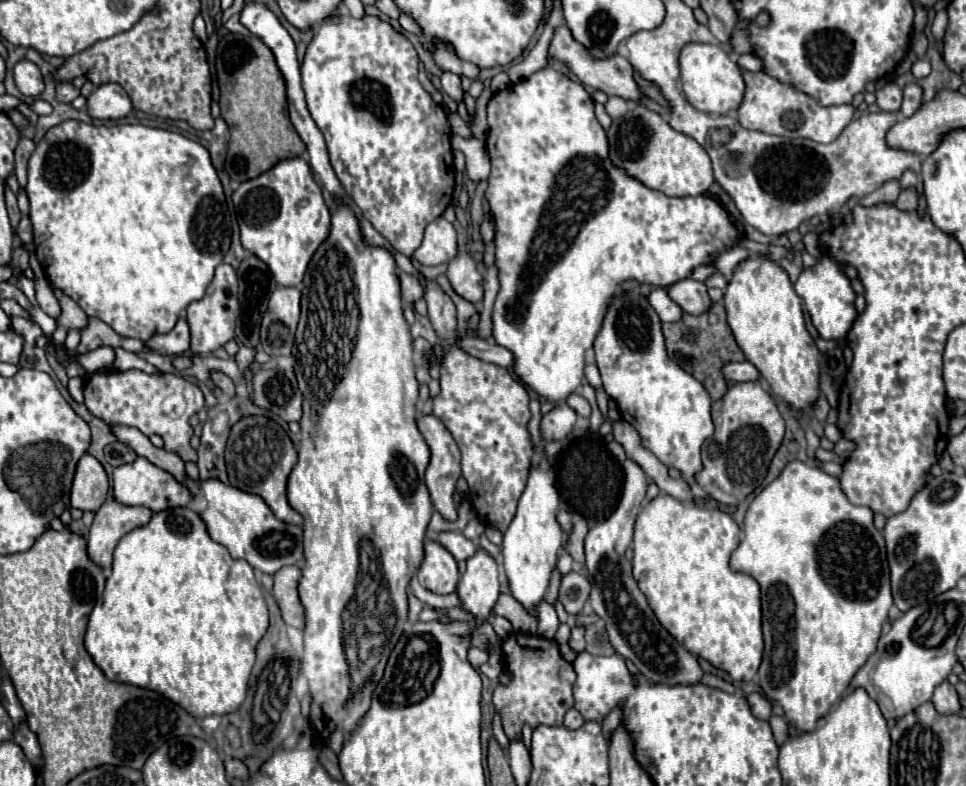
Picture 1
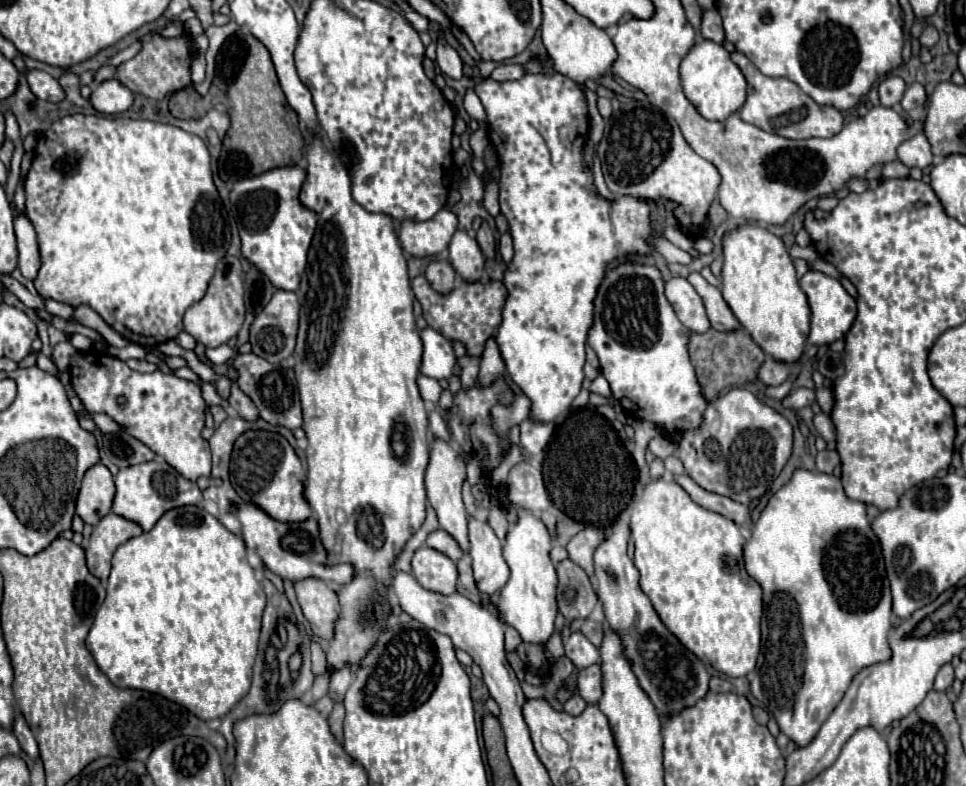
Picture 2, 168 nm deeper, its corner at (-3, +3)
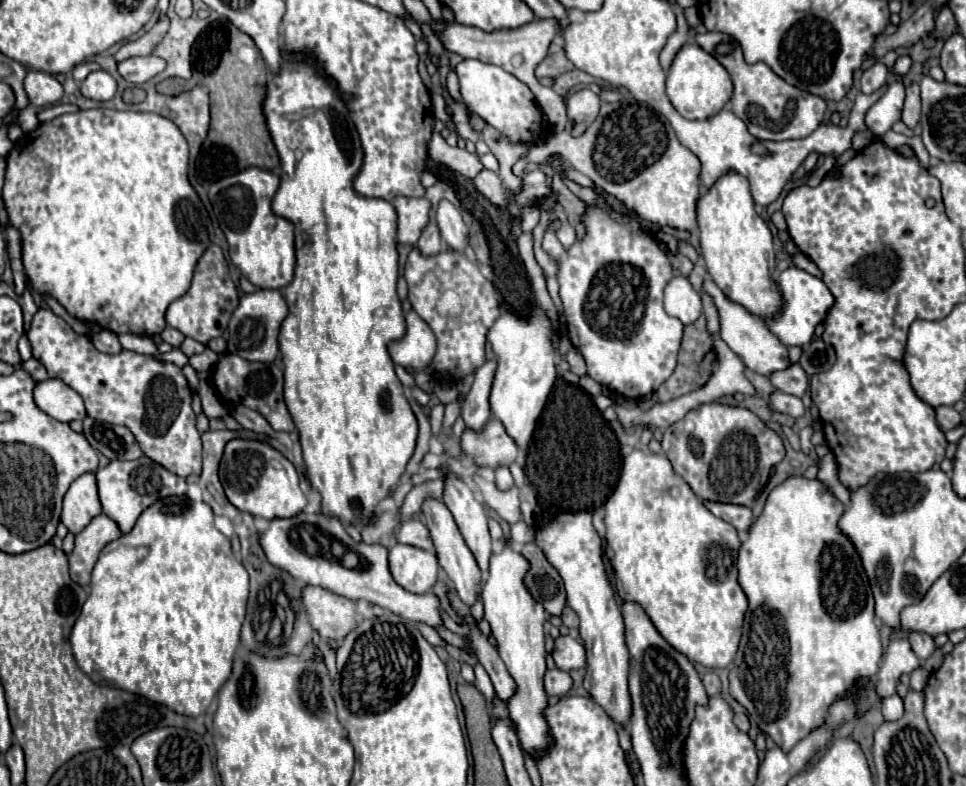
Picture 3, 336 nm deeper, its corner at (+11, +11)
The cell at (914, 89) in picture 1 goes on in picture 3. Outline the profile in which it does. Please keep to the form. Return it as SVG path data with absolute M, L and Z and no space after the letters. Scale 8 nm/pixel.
M892 82L884 96L866 112L866 128L874 136L884 136L900 120L904 106L904 84Z

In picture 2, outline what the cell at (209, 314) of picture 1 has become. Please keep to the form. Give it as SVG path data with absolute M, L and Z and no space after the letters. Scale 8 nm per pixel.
M224 256L216 266L216 274L210 280L204 298L186 310L184 330L190 332L196 338L196 342L204 344L206 348L216 348L220 344L226 344L232 336L238 334L244 316L246 316L246 308L242 296L242 266L236 256Z

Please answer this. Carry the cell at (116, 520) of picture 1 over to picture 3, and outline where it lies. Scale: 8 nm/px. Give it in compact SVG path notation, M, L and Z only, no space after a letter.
M106 514L96 516L78 536L76 536L76 548L74 552L68 556L70 560L70 578L80 584L80 586L88 586L90 584L90 574L92 568L98 560L100 550L120 538L122 532L118 528L118 524L114 520L110 520Z

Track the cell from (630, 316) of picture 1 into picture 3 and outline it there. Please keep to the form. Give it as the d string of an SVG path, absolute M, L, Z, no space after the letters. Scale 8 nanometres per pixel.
M590 206L580 222L584 226L584 238L578 240L580 254L570 254L556 238L558 222L552 222L542 238L542 248L558 264L560 300L566 314L566 328L572 344L580 350L586 360L588 376L594 378L602 388L622 394L628 400L638 400L652 394L676 368L676 354L682 340L684 324L664 312L664 288L674 278L672 264L664 246L648 232L644 232L632 216L628 222L616 222L608 212L598 206Z

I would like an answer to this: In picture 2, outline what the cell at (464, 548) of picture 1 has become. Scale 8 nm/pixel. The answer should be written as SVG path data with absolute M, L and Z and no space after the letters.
M436 530L436 532L432 532L432 534L428 536L426 544L428 544L430 548L434 548L434 550L446 554L446 556L452 558L454 562L458 562L460 558L466 556L466 552L458 546L458 542L456 542L446 530Z

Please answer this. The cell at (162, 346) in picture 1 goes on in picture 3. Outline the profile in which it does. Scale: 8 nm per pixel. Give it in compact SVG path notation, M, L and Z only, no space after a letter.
M166 326L166 328L162 330L162 334L160 334L160 336L162 336L162 340L164 340L164 342L172 344L174 348L178 348L178 346L184 342L184 338L186 338L186 336L184 336L180 330L170 328L170 326Z

